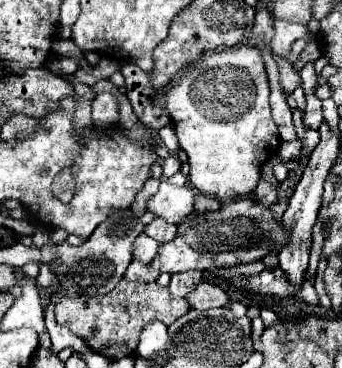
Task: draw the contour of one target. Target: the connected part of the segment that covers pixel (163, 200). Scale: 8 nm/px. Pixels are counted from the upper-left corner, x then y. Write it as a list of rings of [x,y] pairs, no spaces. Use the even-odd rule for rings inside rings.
[[[163,181],[159,191],[147,201],[147,211],[159,219],[167,219],[169,223],[179,223],[193,211],[195,193],[193,187],[173,187]]]

